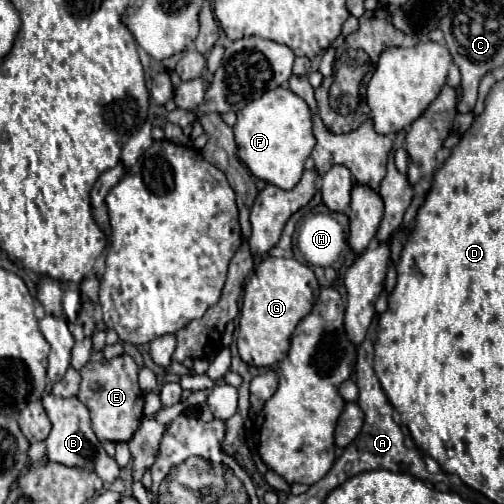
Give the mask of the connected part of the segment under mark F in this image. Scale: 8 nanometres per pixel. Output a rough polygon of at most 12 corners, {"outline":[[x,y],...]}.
{"outline":[[269,90],[233,132],[253,176],[283,190],[315,146],[307,102]]}

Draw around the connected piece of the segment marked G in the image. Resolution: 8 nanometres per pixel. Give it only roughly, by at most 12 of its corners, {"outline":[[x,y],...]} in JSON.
{"outline":[[267,256],[245,286],[237,348],[277,366],[319,282]]}

